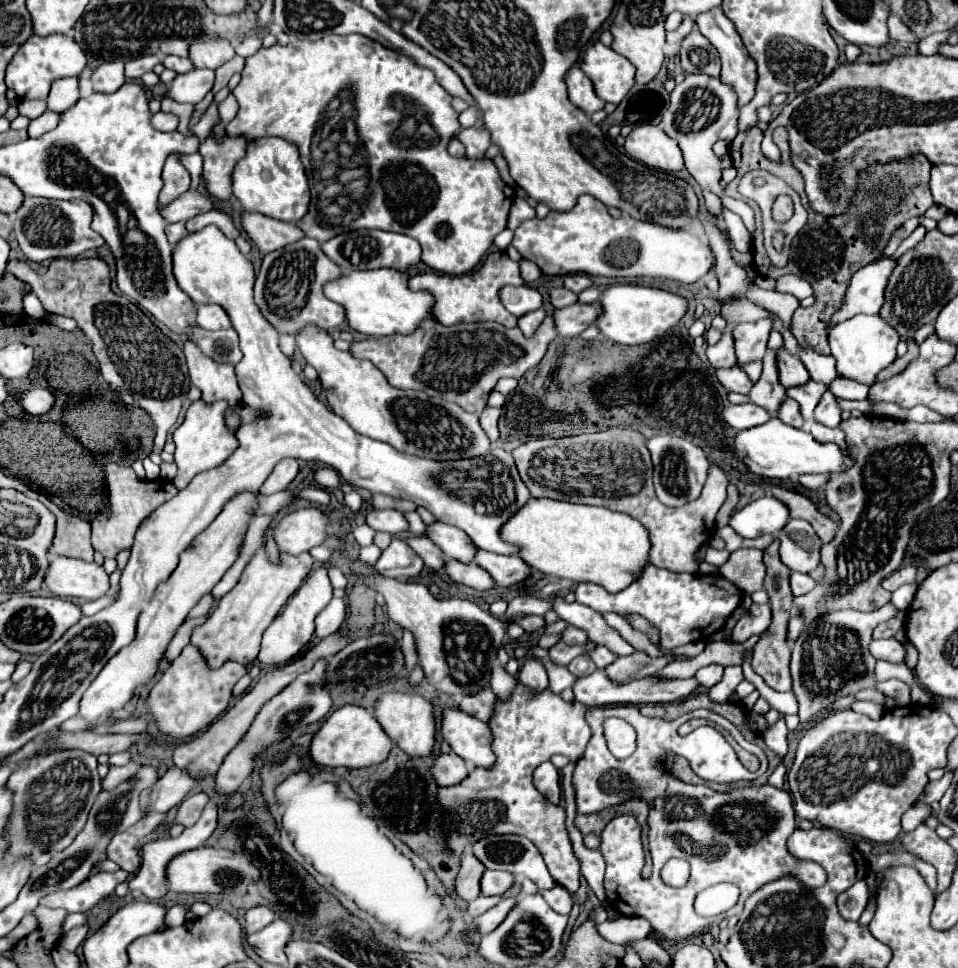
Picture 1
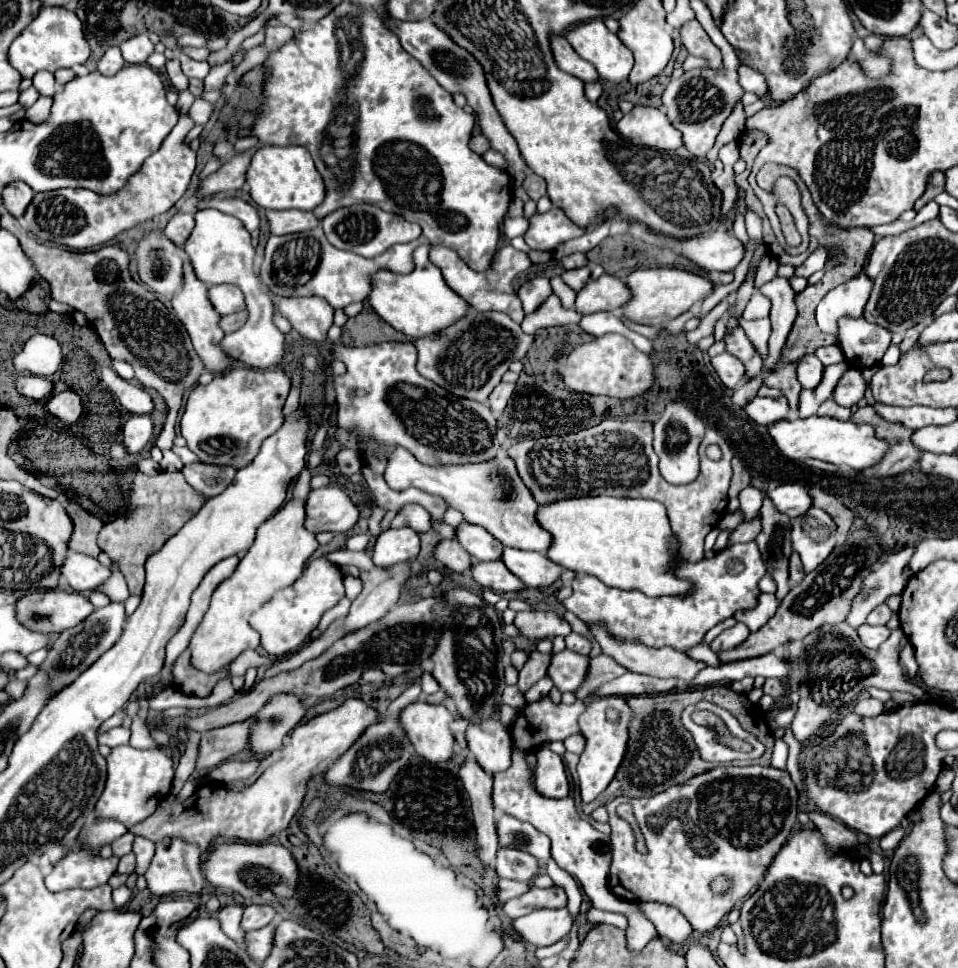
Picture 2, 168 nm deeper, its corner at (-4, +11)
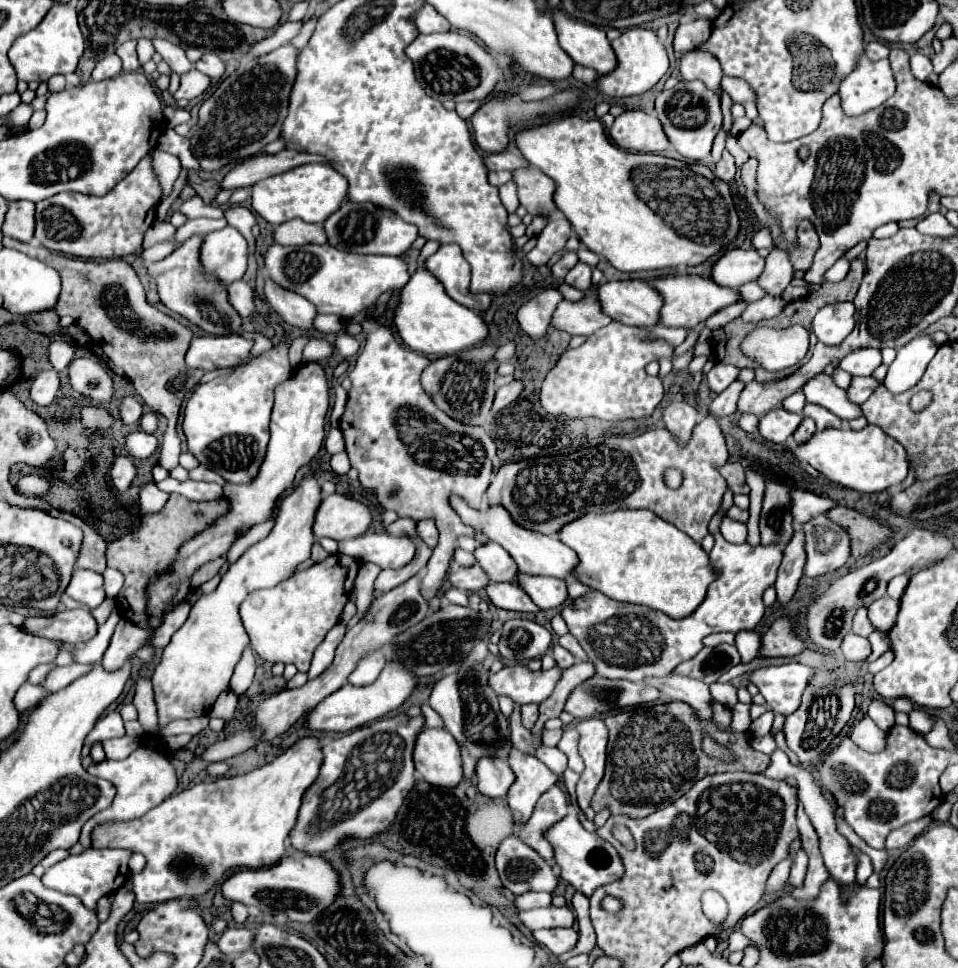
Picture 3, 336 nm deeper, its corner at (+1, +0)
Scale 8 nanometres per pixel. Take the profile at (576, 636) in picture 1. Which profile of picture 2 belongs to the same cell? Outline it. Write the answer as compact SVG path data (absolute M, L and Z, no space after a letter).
M522 611L516 615L514 625L520 629L520 633L528 639L552 639L556 635L570 635L572 627L568 621L564 621L560 615L552 611Z

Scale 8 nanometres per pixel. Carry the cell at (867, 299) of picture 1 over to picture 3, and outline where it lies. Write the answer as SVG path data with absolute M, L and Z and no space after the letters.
M851 302L825 306L817 312L813 320L813 334L817 336L819 342L827 346L837 346L855 328L853 314L855 314L855 306Z

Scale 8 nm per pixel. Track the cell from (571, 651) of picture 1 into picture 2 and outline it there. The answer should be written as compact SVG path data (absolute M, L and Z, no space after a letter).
M540 651L530 653L530 657L528 657L526 665L520 669L520 677L518 677L518 687L522 693L546 675L546 669L552 661L552 655L554 655L552 651L550 653L540 653Z

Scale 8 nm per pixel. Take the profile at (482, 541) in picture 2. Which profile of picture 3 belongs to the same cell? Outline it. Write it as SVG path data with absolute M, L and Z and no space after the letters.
M489 542L475 550L475 558L479 566L487 572L493 582L517 582L517 564L509 556L509 552L497 542Z

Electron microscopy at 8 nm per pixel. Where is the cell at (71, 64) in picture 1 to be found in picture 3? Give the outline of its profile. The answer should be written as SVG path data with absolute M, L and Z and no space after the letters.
M53 4L47 16L41 20L37 28L19 36L9 50L11 64L15 64L15 72L19 80L43 82L55 74L75 72L77 62L83 54L83 34L77 24L77 12L71 4Z

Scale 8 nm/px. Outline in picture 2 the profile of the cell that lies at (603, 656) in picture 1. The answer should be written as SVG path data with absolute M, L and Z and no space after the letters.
M570 633L570 635L566 637L566 647L568 647L570 651L588 655L590 649L592 649L592 643L590 643L588 637L584 637L584 635L580 635L580 633Z

